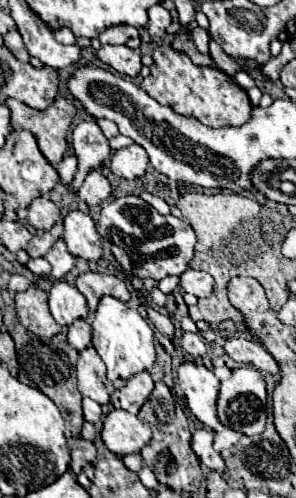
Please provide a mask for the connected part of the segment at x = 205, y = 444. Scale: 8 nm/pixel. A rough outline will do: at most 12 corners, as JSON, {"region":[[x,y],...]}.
{"region":[[195,430],[191,448],[207,468],[225,470],[223,458],[213,450],[213,432]]}

